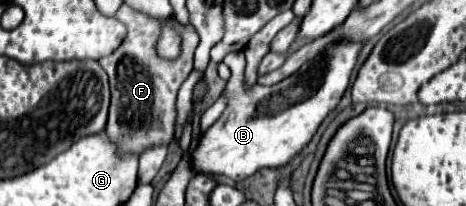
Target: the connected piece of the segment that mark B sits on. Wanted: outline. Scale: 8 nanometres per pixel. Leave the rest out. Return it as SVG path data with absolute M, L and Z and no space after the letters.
M334 40L312 60L302 64L300 72L276 86L254 86L250 92L244 90L244 52L226 54L224 64L232 70L226 84L230 102L192 152L196 172L224 174L232 180L244 180L260 168L280 168L288 164L312 140L324 118L342 100L364 44L366 40Z

